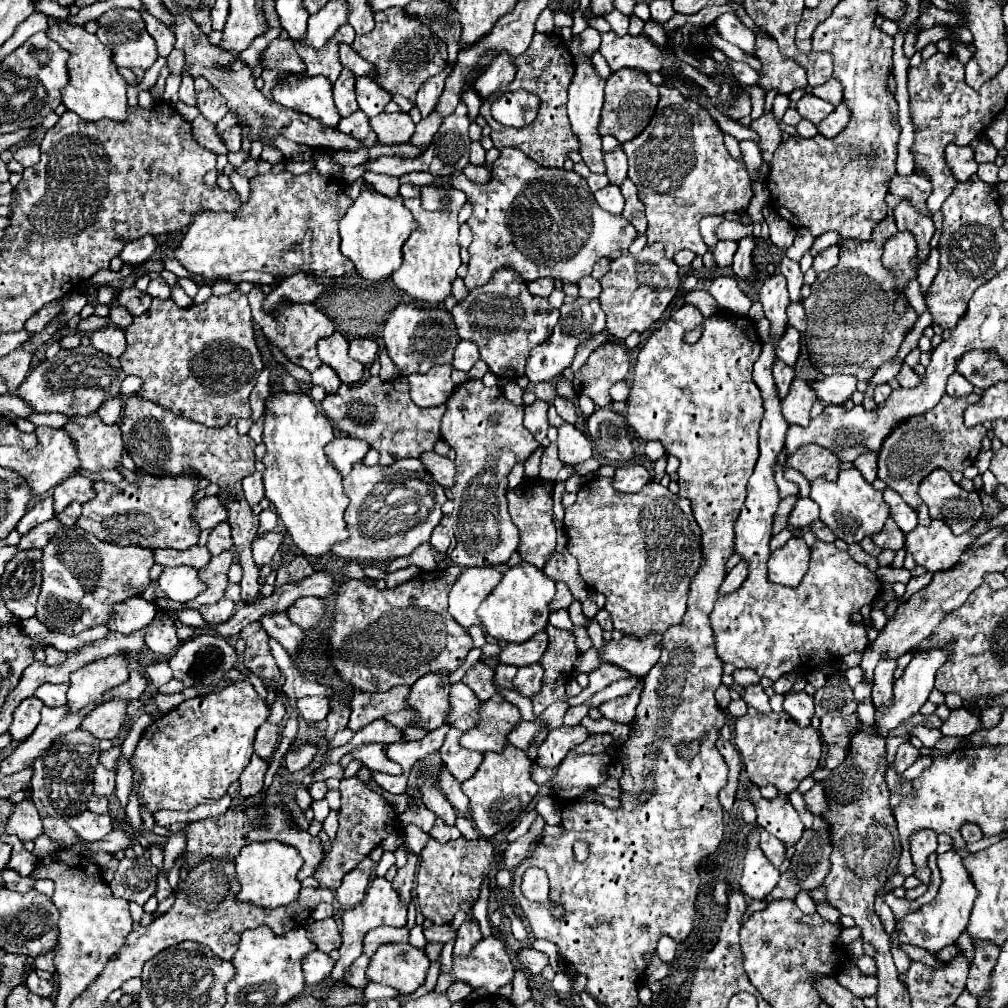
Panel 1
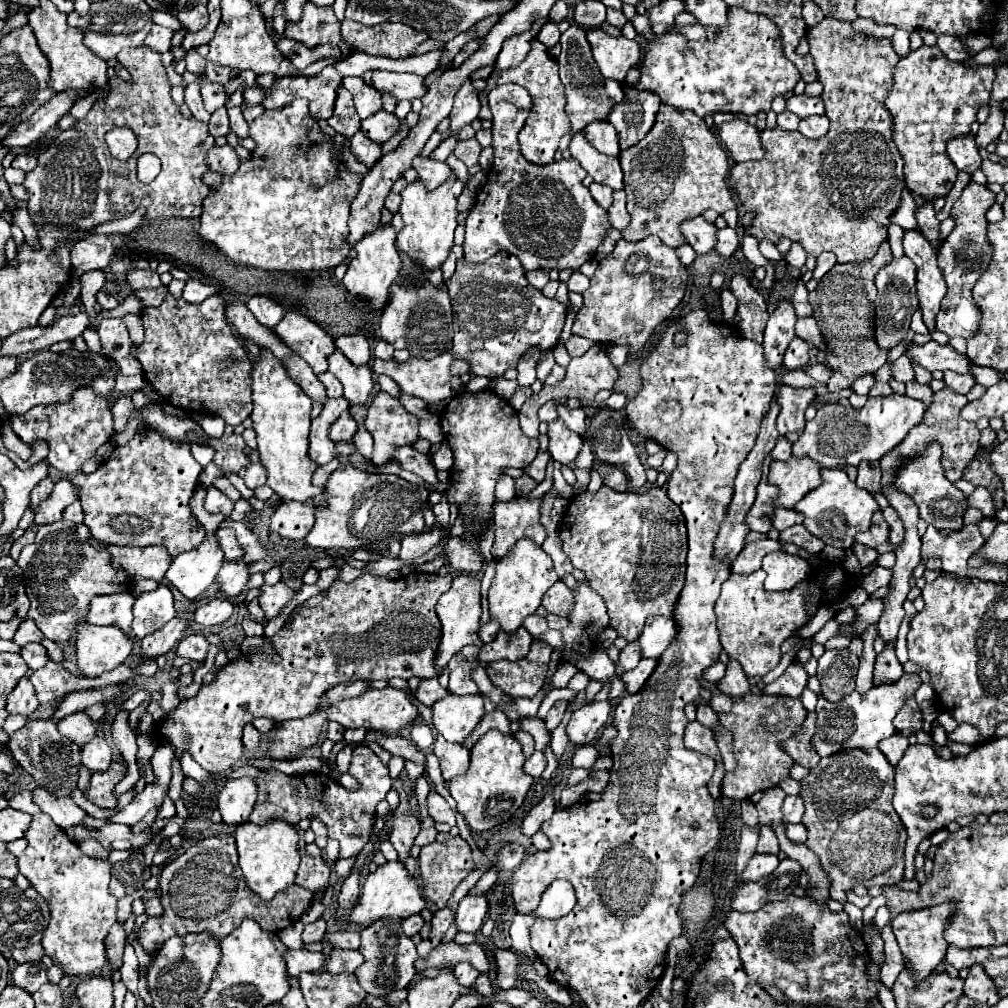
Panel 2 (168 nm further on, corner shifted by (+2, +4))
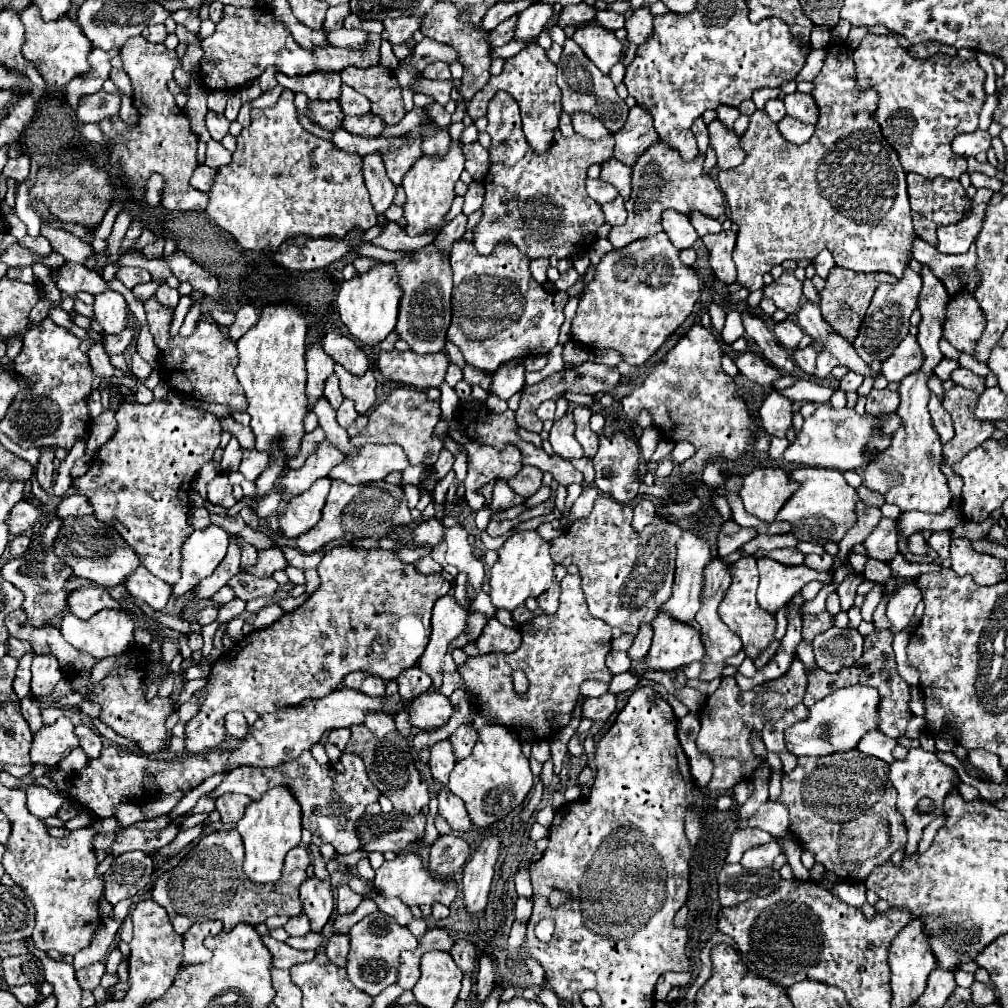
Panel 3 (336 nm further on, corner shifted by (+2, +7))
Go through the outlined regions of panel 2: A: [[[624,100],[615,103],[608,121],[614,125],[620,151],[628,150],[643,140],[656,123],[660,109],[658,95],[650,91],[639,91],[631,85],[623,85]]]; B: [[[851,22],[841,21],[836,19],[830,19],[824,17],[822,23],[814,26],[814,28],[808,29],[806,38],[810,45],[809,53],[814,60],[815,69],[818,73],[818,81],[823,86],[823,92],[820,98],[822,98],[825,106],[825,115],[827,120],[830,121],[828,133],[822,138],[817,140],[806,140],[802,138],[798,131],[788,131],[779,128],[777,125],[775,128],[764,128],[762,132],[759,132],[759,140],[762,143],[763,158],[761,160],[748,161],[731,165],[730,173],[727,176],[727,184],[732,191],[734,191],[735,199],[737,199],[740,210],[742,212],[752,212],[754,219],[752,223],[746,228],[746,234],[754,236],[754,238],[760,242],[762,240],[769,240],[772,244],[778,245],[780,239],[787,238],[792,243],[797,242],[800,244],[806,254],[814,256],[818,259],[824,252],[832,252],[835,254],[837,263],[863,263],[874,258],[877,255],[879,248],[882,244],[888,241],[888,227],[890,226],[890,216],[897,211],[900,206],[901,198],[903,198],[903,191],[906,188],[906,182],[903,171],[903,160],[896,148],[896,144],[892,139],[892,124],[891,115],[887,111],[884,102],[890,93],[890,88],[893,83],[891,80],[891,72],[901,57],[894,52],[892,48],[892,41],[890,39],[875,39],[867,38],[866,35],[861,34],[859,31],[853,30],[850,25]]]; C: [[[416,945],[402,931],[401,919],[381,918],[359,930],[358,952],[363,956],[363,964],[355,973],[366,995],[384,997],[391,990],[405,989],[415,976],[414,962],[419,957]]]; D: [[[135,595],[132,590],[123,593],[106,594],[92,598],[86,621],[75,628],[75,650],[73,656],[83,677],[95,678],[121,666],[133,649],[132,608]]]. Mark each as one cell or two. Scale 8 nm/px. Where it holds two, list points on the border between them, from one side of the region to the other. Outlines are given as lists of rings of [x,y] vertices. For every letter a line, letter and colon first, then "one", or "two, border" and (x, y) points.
A: one
B: one
C: one
D: two, border (85, 622), (93, 625), (116, 624), (131, 635)

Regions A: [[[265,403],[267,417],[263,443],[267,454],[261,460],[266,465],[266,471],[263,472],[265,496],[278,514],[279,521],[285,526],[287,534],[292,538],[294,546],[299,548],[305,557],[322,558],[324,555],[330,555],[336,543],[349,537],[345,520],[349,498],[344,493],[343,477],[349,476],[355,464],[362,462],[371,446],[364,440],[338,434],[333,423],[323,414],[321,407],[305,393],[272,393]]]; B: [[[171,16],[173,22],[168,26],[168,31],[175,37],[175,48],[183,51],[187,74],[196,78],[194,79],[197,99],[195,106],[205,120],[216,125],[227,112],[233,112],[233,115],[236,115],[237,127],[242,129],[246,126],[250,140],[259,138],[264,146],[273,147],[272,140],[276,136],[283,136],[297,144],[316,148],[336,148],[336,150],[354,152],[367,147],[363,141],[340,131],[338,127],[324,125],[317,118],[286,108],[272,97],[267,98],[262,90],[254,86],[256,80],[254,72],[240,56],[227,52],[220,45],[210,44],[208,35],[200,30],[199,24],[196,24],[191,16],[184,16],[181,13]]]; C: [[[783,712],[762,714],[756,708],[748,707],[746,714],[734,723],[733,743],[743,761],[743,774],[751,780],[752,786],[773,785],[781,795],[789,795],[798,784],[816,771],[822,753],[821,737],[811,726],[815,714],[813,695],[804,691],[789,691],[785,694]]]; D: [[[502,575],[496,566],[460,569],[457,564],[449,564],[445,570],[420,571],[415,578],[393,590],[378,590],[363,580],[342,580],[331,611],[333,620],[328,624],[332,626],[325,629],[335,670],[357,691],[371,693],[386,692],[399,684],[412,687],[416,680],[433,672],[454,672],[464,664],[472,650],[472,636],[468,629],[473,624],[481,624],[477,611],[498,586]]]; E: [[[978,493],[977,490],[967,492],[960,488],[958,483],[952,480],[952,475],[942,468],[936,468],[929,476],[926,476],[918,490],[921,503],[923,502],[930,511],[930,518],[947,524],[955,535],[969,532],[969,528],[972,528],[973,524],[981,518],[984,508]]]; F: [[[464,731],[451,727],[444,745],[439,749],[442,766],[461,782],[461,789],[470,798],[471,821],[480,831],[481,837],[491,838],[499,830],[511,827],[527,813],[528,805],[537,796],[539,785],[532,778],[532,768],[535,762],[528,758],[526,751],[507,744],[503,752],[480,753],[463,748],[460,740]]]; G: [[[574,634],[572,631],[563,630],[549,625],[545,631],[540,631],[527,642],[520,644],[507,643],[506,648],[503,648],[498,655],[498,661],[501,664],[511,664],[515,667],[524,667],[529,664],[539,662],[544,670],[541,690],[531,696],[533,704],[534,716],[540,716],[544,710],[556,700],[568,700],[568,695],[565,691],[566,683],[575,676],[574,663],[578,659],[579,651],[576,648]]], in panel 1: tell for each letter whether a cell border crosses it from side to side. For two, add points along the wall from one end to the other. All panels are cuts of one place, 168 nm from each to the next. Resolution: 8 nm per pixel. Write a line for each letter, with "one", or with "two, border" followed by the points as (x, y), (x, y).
A: two, border (338, 434), (324, 448), (324, 453), (326, 459), (343, 476)
B: two, border (196, 78), (204, 78), (220, 94), (229, 111)
C: two, border (784, 710), (798, 726), (810, 726)
D: two, border (462, 569), (448, 592), (447, 610), (467, 630)
E: one
F: two, border (484, 753), (483, 760), (475, 771), (461, 783)
G: two, border (546, 631), (548, 644), (539, 661)

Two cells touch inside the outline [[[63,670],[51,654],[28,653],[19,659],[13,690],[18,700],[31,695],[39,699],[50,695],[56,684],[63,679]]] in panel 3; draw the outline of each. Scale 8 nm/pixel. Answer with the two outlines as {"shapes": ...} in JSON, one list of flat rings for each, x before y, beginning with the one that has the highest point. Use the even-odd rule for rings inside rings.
{"shapes":[[[28,653,27,655,24,655,22,659,19,659,19,664,13,682,13,690,14,693,16,693,18,700,22,700,22,698,31,695,31,666,34,656,35,654]],[[51,654,47,655,35,655,34,660,32,660,31,666,31,696,33,699,39,699,44,696,50,695,55,689,56,684,63,679,63,670,56,658,54,658]]]}

